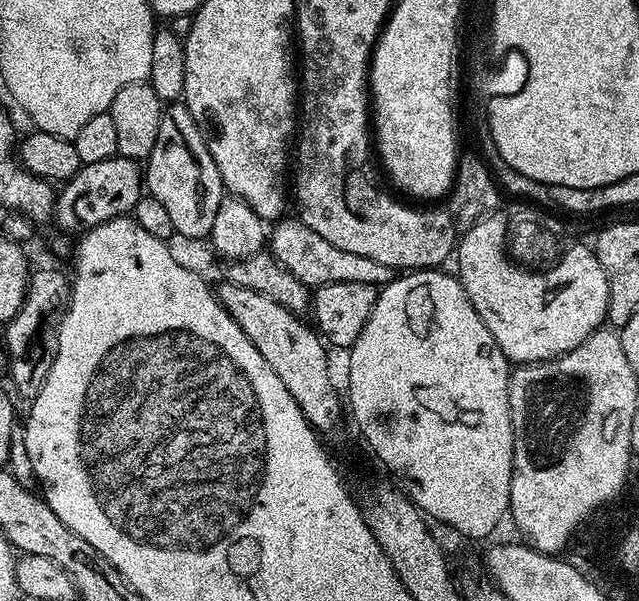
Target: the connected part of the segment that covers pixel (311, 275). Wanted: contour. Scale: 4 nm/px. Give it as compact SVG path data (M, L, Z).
M283 219L270 230L269 252L279 260L279 266L289 275L297 278L302 285L318 287L329 283L369 283L382 287L393 280L393 271L385 267L385 263L377 263L361 255L352 255L349 251L341 251L341 247L333 247L326 239L321 239L317 231L309 231L302 221Z

